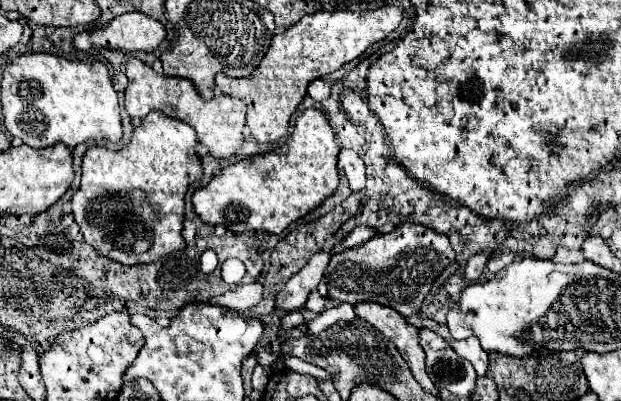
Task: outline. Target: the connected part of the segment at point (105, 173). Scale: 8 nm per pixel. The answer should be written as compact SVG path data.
M152 111L142 121L142 125L134 129L128 147L120 151L110 151L106 147L90 147L82 159L82 185L72 195L72 215L86 239L84 243L90 243L104 257L120 265L156 263L164 255L184 251L184 195L190 187L190 179L194 179L194 183L202 179L202 165L196 153L196 145L198 139L192 127L176 123L176 119L170 119L160 111Z

